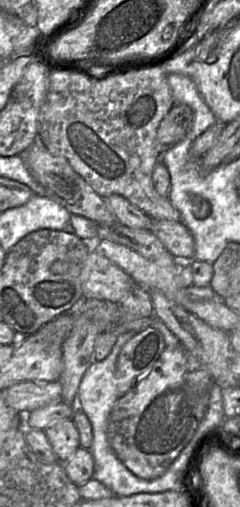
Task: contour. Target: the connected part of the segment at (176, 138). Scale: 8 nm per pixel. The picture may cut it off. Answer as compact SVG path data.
M174 103L157 129L157 150L165 153L185 138L193 123L192 109L182 103Z

